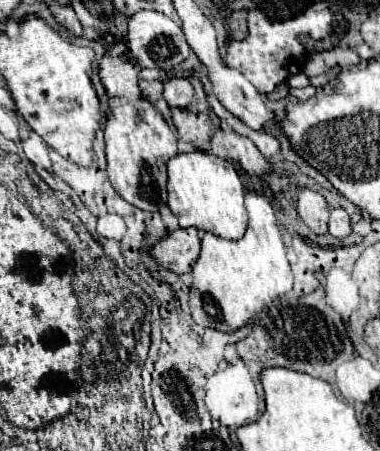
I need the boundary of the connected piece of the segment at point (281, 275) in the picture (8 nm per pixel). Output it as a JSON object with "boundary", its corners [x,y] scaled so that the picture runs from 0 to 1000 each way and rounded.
{"boundary":[[[674,428],[647,432],[653,463],[653,512],[632,534],[589,534],[558,517],[532,517],[532,557],[505,596],[505,636],[500,636],[500,690],[521,721],[574,729],[584,738],[626,734],[663,716],[668,698],[689,694],[726,659],[753,654],[768,641],[768,601],[753,574],[753,548],[742,539],[737,508],[726,499],[716,455]]]}

